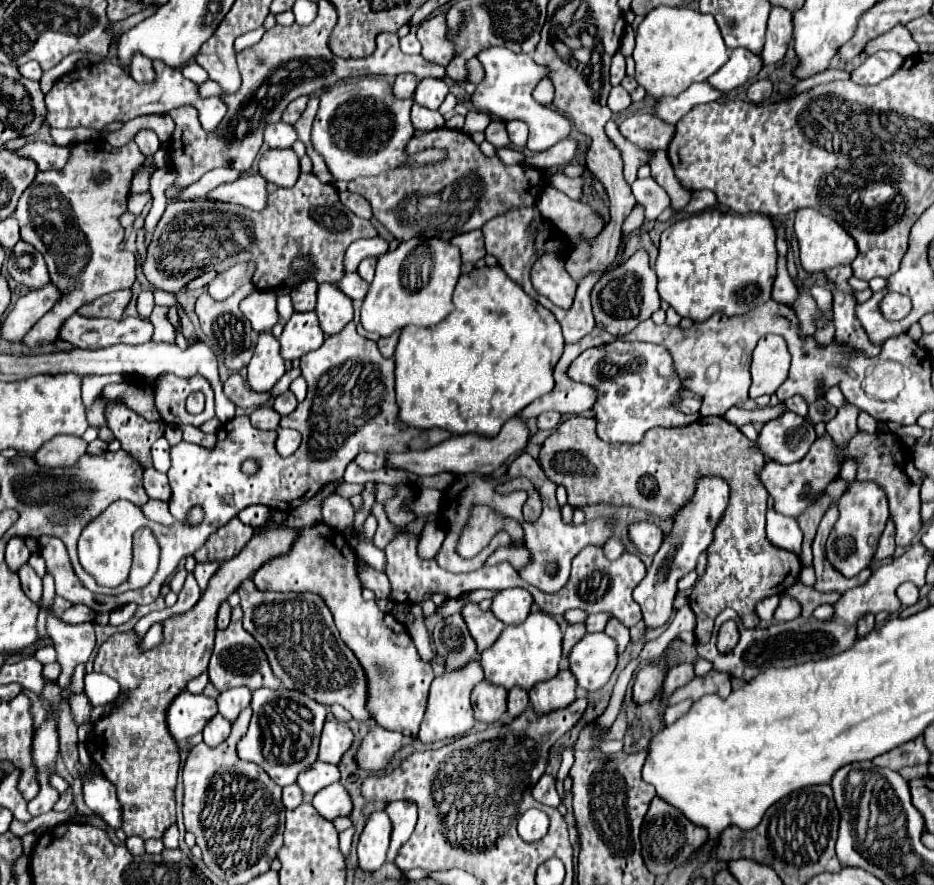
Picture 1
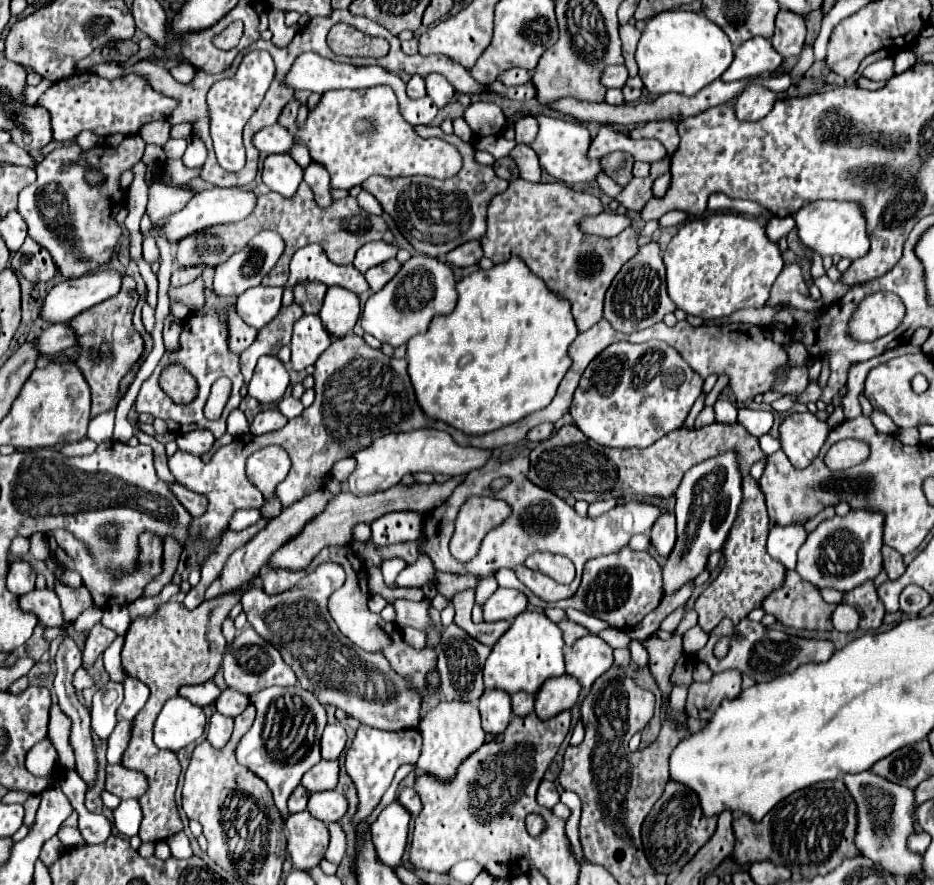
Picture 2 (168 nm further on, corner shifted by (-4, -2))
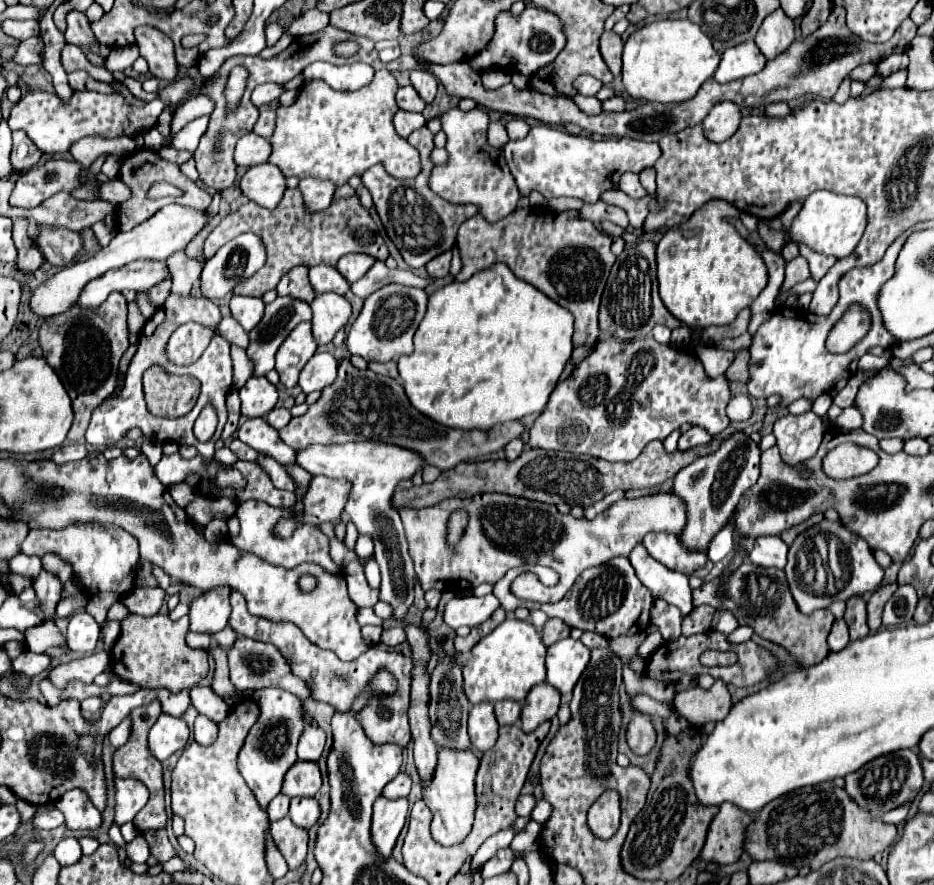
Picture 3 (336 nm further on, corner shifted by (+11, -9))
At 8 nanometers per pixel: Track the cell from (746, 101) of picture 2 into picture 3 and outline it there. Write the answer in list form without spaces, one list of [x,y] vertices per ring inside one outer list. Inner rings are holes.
[[[732,101],[718,103],[706,115],[706,119],[702,121],[704,123],[704,135],[708,135],[708,139],[712,139],[716,143],[726,141],[736,133],[738,125],[740,125],[740,119],[742,119],[740,105],[736,105]]]

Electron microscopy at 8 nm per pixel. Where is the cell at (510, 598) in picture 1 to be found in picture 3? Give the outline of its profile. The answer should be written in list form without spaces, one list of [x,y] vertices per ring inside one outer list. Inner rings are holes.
[[[492,593],[484,597],[476,597],[476,595],[454,597],[444,607],[444,623],[452,629],[458,629],[462,625],[478,627],[484,621],[488,621],[498,607],[500,601]]]

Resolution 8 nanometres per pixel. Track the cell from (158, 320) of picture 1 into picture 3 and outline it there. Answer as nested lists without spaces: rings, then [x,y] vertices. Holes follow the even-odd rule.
[[[176,253],[168,259],[168,267],[172,273],[172,291],[174,295],[190,295],[194,279],[200,277],[202,263],[190,259],[186,253]]]

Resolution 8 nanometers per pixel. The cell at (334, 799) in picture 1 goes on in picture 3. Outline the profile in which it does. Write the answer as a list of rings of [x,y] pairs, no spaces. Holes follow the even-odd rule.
[[[314,797],[292,799],[292,803],[290,803],[290,819],[294,821],[294,825],[310,829],[320,819],[320,805],[318,805],[318,801]]]

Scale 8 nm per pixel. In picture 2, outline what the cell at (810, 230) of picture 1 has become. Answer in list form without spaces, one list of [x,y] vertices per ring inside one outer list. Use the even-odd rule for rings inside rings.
[[[815,200],[811,204],[805,204],[799,212],[793,214],[793,220],[799,230],[801,242],[819,252],[821,256],[841,256],[841,258],[861,258],[869,250],[869,236],[867,236],[867,218],[863,212],[863,204],[849,200]]]

